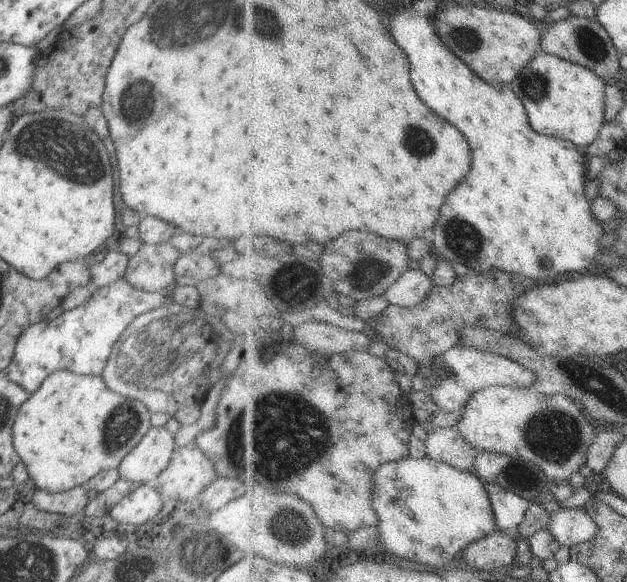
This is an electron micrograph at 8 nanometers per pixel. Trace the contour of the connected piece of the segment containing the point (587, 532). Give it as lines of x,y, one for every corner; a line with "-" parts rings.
586,507
564,508
552,515
549,529
562,545
573,548
598,537
600,525

